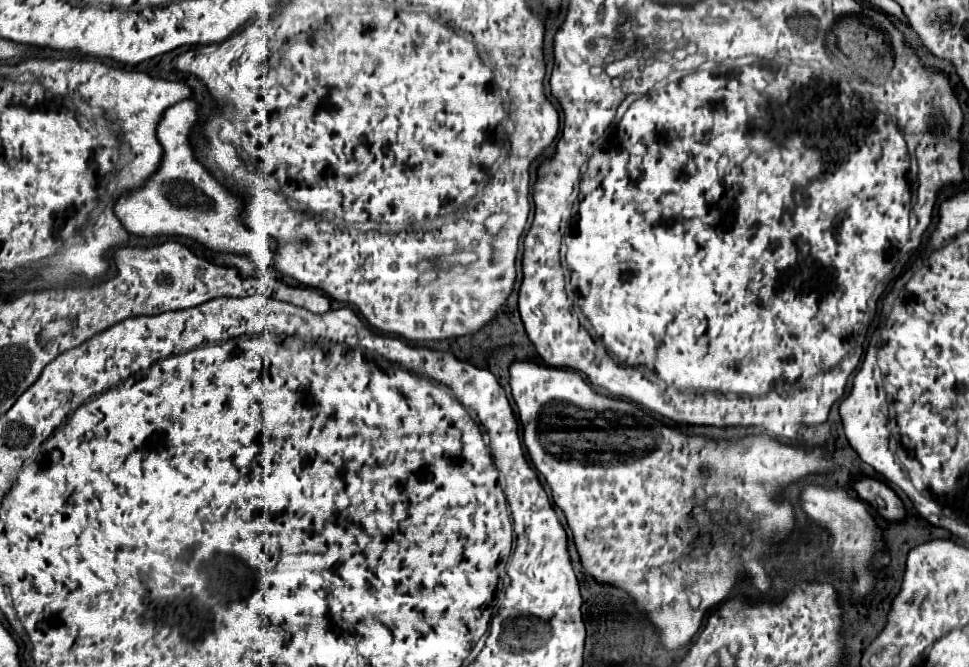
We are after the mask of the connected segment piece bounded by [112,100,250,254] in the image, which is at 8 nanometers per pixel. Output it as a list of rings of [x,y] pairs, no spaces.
[[[182,100],[164,110],[156,126],[156,138],[162,146],[160,168],[140,186],[120,194],[114,202],[114,214],[122,226],[138,236],[188,236],[210,250],[222,252],[248,252],[250,234],[240,220],[242,200],[228,194],[214,176],[196,162],[188,144],[190,128],[198,120],[198,104]]]

